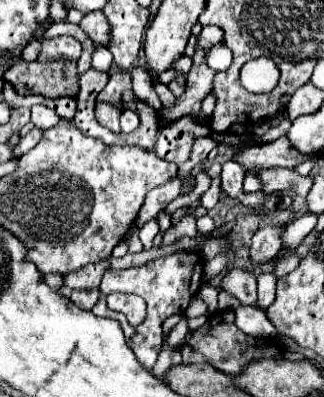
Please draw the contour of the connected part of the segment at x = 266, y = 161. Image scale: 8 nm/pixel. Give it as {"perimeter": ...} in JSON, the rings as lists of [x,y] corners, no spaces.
{"perimeter":[[[278,138],[268,144],[250,146],[238,154],[232,156],[234,162],[246,166],[248,170],[262,170],[262,168],[296,168],[300,162],[304,162],[308,156],[300,154],[298,150],[292,150],[288,138]]]}

